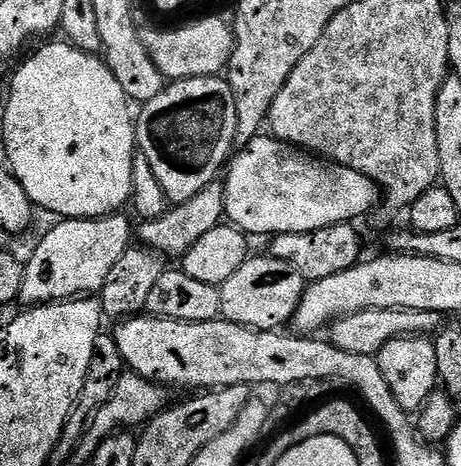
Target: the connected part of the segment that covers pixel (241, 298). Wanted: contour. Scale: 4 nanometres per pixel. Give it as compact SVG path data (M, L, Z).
M263 254L251 255L220 286L222 294L222 314L221 319L231 320L233 324L238 324L242 328L256 328L260 332L273 332L281 329L282 323L289 321L293 317L298 304L302 301L302 295L305 294L308 284L303 280L302 275L288 262L280 262L275 256Z

